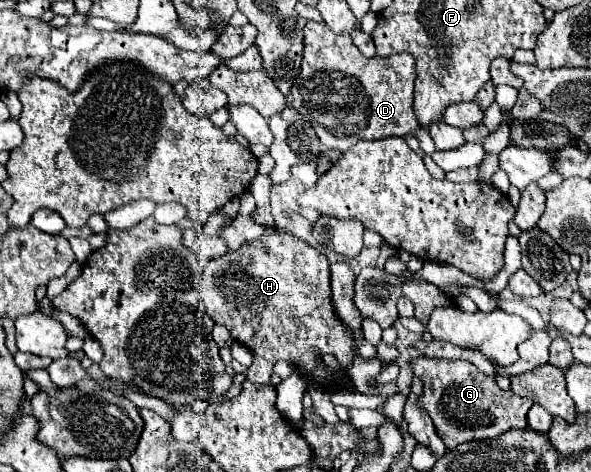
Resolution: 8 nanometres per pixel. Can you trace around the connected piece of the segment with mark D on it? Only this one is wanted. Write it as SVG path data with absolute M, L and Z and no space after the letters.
M308 21L304 27L302 67L290 89L290 105L312 123L324 147L348 151L362 139L376 141L392 135L402 137L418 129L412 111L414 79L414 57L408 53L368 59L358 53L350 35L336 35L324 21Z

